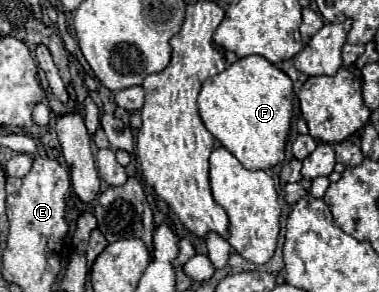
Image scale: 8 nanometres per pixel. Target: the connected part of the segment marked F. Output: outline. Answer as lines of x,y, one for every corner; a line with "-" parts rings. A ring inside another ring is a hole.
247,56
203,82
199,115
205,128
247,168
265,170
283,162
293,116
291,78
263,56

